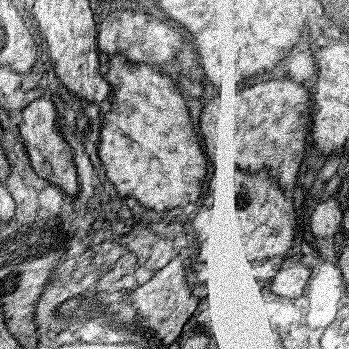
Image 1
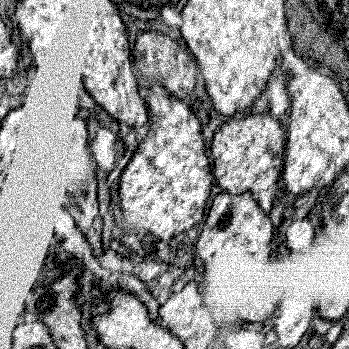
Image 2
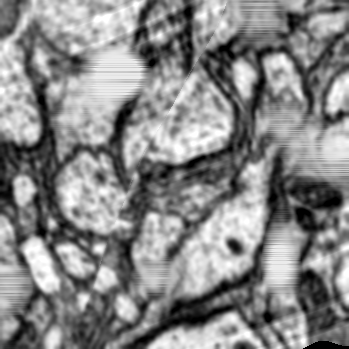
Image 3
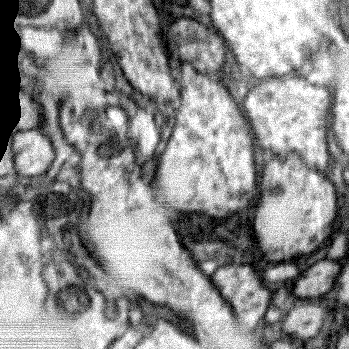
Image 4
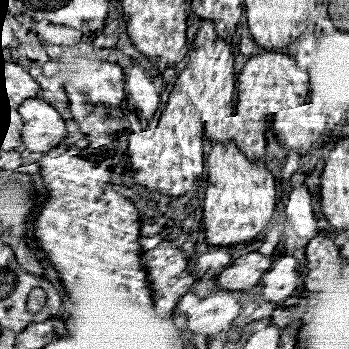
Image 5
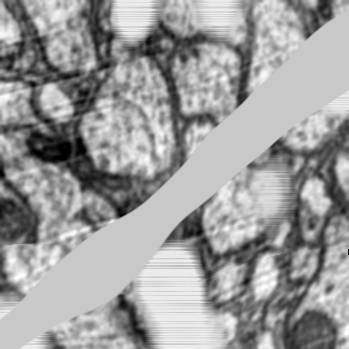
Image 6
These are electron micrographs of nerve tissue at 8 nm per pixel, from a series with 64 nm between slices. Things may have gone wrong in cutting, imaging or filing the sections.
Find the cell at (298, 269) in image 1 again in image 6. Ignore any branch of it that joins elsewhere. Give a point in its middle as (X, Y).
(228, 281)

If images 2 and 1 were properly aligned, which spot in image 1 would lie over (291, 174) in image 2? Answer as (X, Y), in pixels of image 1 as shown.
(321, 132)

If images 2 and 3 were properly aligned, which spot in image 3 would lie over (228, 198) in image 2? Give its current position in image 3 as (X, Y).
(98, 156)

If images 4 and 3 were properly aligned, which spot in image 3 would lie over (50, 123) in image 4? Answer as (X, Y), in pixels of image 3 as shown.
(326, 105)

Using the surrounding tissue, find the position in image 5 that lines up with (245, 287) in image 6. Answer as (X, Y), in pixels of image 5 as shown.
(257, 282)

